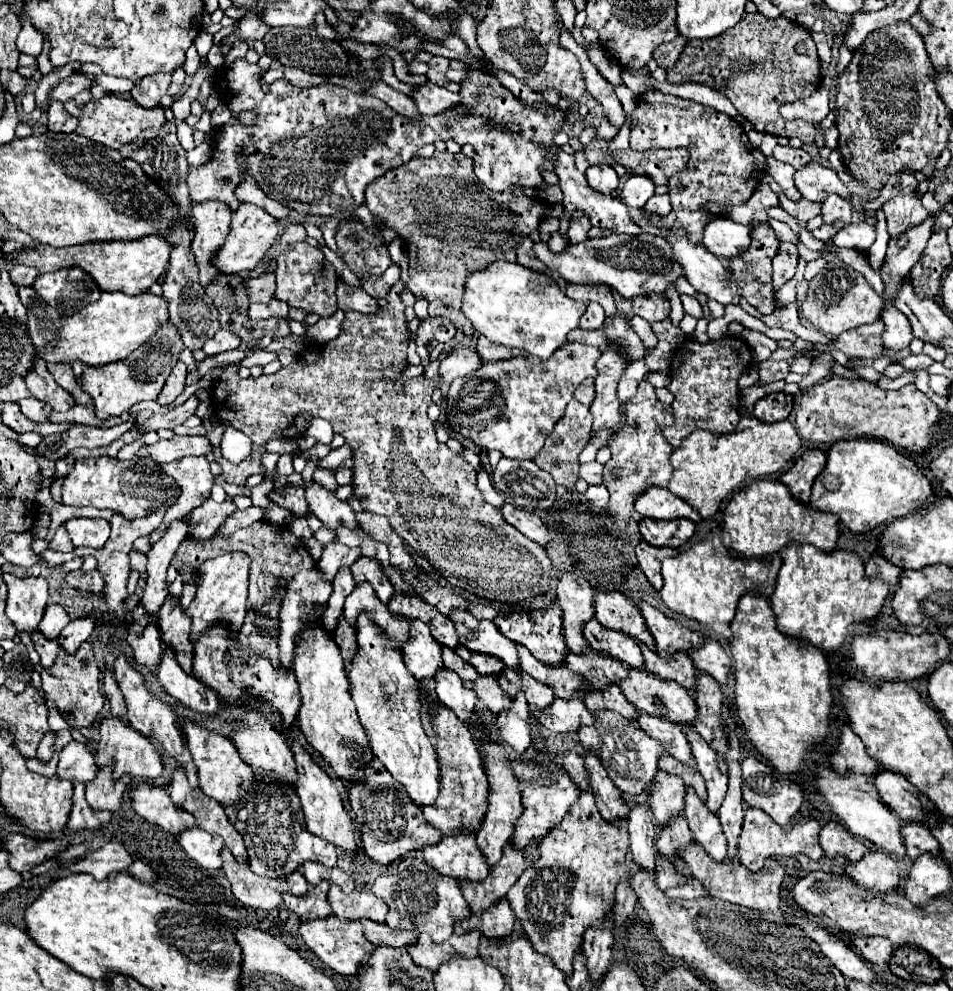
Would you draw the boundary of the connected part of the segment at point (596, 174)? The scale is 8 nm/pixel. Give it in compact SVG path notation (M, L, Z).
M591 165L585 175L589 185L599 193L613 195L619 189L619 175L611 165Z

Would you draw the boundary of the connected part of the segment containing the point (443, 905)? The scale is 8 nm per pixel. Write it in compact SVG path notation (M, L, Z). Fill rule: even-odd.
M405 857L387 865L385 873L375 879L371 891L387 903L389 913L385 923L389 927L425 931L435 943L447 941L447 937L453 933L453 923L471 913L471 909L467 909L467 901L461 895L459 881L453 877L443 877L421 857Z

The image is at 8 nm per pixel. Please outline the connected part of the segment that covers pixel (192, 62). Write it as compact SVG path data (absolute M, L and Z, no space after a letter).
M191 45L189 47L189 51L187 51L187 61L185 61L185 71L187 71L187 75L193 75L197 69L199 69L199 63L201 63L201 59L199 59L199 55L197 55L197 49L195 49L195 45Z

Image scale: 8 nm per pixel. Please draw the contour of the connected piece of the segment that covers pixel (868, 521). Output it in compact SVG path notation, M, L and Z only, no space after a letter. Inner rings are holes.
M851 439L837 441L827 451L827 465L813 483L809 505L839 515L841 523L851 531L867 533L883 523L905 517L921 507L931 493L931 481L921 473L915 461L899 453L893 445L875 439Z

